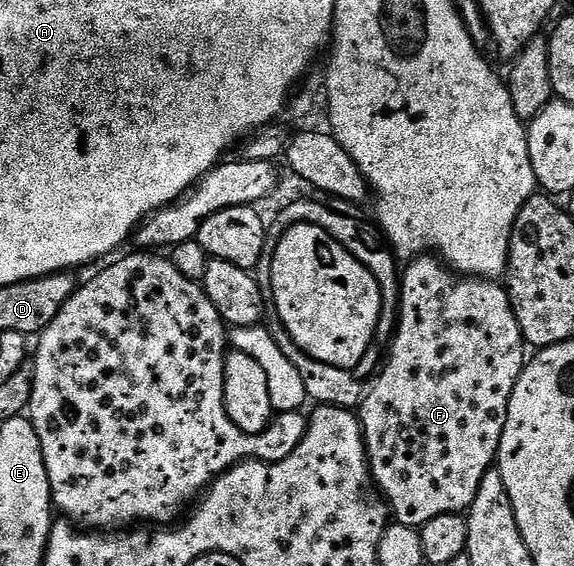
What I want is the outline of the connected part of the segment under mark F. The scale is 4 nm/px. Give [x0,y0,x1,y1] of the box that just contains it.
[356,256,528,528]

